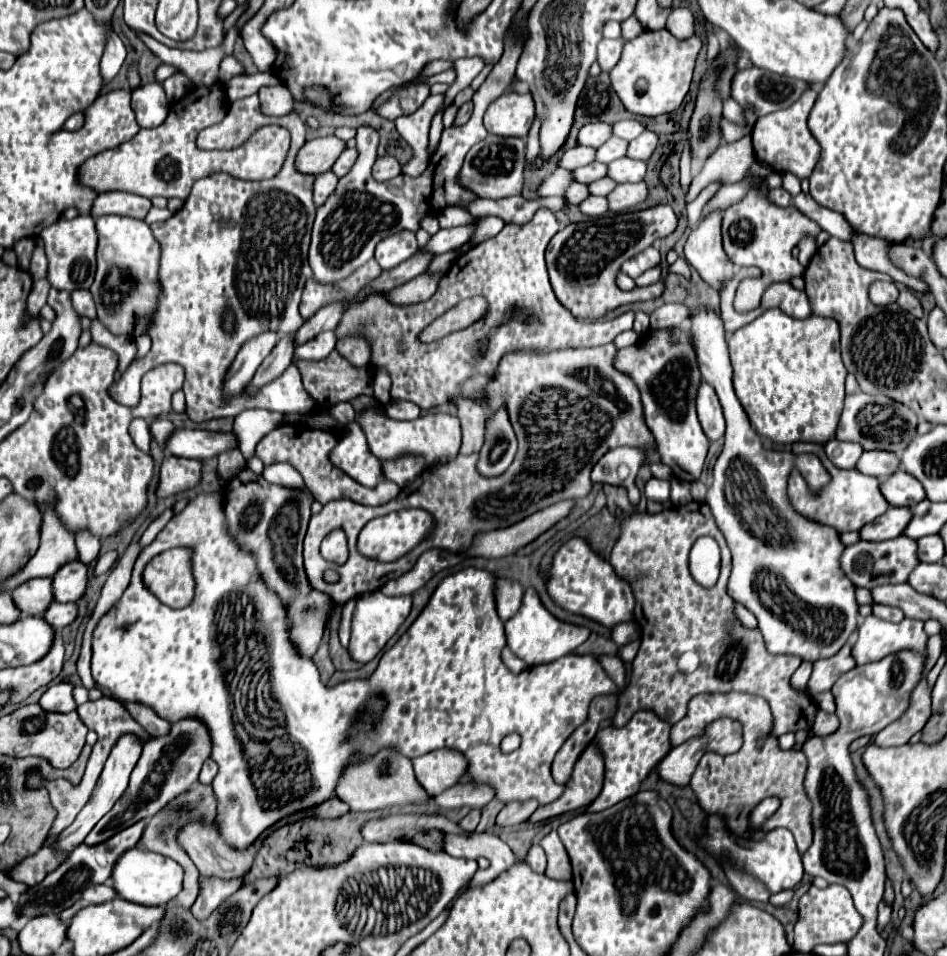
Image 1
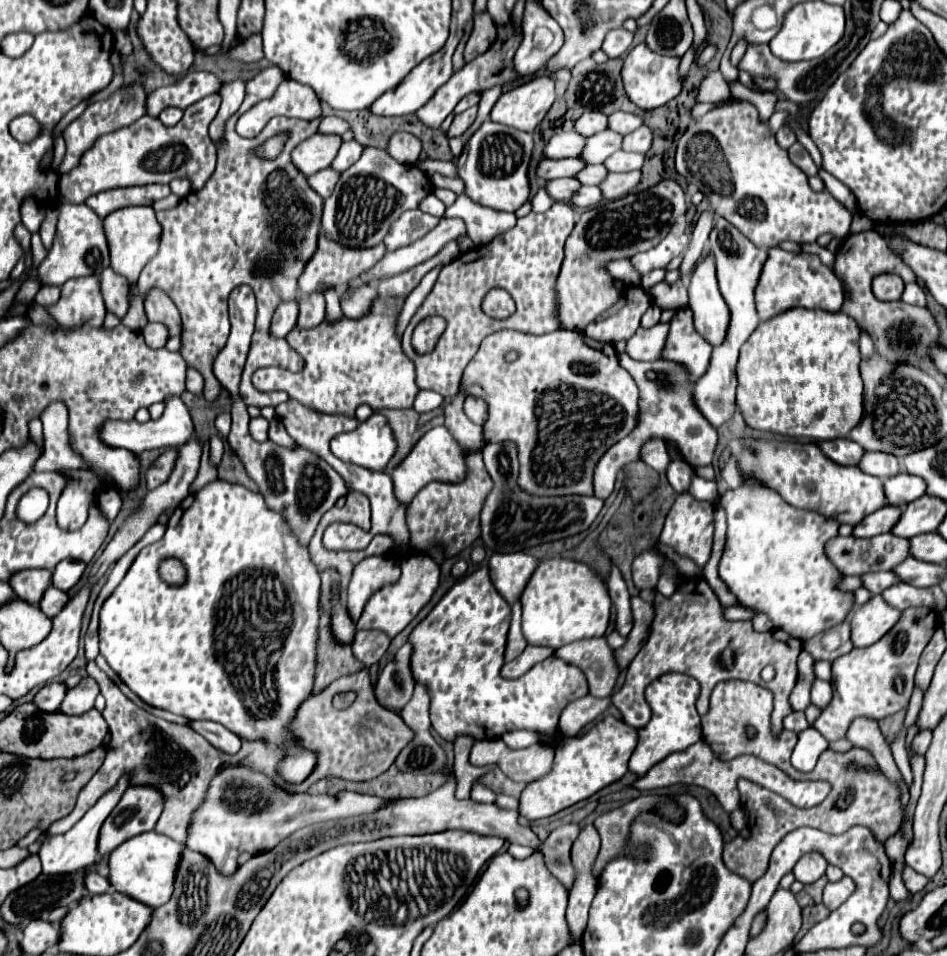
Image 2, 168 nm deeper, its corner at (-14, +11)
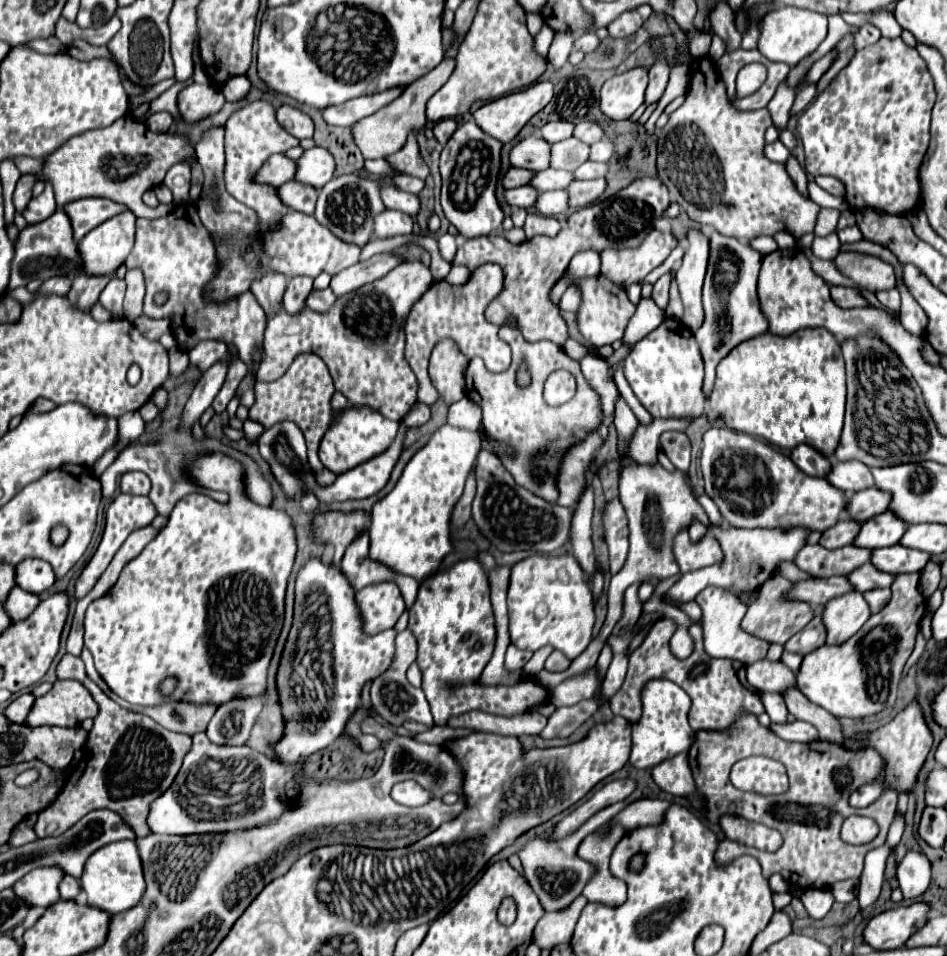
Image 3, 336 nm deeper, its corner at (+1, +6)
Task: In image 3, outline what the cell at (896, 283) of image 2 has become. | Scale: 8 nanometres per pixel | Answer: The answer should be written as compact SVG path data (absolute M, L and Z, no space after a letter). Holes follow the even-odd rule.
M830 287L830 297L838 307L866 307L866 299L862 299L854 289L846 287Z

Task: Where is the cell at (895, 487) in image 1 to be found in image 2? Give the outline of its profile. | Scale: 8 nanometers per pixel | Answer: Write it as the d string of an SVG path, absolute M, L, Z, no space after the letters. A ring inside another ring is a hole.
M901 472L901 474L885 480L887 504L903 508L909 502L913 502L915 498L921 498L923 494L925 494L925 482L923 482L923 478L917 478L913 474Z

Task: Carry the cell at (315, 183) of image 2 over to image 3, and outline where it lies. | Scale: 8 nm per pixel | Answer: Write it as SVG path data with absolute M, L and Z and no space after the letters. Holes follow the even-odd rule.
M288 181L282 187L276 189L280 195L280 201L286 203L286 207L290 207L292 211L300 211L306 215L314 213L316 207L316 189L308 187L308 185L300 185L296 181Z

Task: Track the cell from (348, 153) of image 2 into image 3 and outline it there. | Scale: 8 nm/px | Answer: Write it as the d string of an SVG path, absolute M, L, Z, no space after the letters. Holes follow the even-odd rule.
M312 147L306 149L302 157L296 161L294 181L320 189L324 187L324 183L328 183L328 179L332 179L332 173L334 173L332 155L322 147Z

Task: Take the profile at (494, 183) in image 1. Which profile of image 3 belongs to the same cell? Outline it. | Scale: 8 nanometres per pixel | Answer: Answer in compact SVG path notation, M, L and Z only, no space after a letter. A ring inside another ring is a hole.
M472 119L458 125L452 139L444 145L440 157L442 173L442 209L446 219L464 239L476 239L500 229L504 213L496 201L494 189L500 171L502 143L486 135Z

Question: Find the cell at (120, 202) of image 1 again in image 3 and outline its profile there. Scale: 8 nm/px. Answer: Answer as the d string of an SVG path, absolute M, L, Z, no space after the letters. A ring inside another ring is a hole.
M88 197L88 199L76 199L64 205L64 213L72 221L72 231L74 231L74 241L78 243L88 231L104 223L106 219L126 211L124 205L114 203L110 199L98 199L98 197Z

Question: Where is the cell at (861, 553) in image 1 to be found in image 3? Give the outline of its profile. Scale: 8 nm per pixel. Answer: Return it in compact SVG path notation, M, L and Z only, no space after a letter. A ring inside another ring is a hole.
M804 545L800 553L796 553L794 565L808 573L810 577L832 577L846 575L870 561L870 549L860 549L854 545L840 549L824 549L820 545Z

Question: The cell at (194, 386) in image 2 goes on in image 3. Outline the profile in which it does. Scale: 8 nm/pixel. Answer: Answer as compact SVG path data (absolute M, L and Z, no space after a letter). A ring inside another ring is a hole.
M172 347L168 353L170 353L170 373L180 375L188 367L186 351L180 351L180 347Z

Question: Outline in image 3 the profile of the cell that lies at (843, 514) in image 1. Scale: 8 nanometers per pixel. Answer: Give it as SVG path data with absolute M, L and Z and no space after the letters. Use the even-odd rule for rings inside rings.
M710 427L704 433L702 447L702 477L706 495L718 505L724 521L732 527L764 527L764 529L794 529L804 527L810 531L826 531L838 523L838 515L846 507L846 495L832 487L826 479L816 479L804 475L790 457L774 451L770 445L760 439L748 437L744 433L736 433L726 427Z

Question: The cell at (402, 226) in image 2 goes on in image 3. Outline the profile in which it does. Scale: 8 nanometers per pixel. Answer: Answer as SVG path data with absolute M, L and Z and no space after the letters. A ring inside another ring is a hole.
M386 209L374 219L374 231L378 237L394 237L394 235L408 235L412 233L412 217L400 211Z

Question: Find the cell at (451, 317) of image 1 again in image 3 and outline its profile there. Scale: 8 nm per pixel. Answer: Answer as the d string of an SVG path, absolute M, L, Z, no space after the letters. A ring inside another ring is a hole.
M640 177L632 181L628 187L618 191L616 195L588 205L580 211L574 211L568 217L568 223L556 237L532 237L520 245L510 243L504 237L478 237L462 241L458 253L454 257L456 265L466 265L470 271L484 263L496 263L504 271L504 291L488 305L486 319L498 327L506 325L510 319L516 321L524 339L542 341L548 339L556 345L562 345L568 339L566 323L560 317L560 307L550 303L550 289L562 277L570 259L584 249L604 251L606 247L638 247L642 239L654 229L654 221L662 217L662 213L670 205L670 193L656 177Z

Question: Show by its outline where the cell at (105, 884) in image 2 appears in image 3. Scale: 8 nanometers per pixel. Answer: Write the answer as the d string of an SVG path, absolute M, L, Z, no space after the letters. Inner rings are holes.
M66 875L60 881L60 897L62 899L78 899L80 897L80 883L78 883L76 877Z

